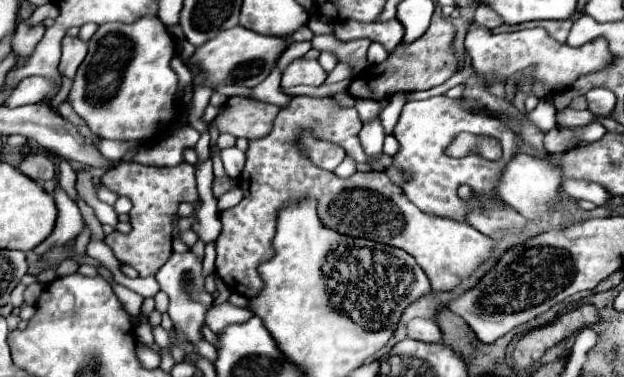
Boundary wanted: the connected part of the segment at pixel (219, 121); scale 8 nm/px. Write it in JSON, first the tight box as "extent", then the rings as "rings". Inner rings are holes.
{"extent":[213,96,279,140],"rings":[[[233,96],[227,100],[221,116],[215,118],[213,124],[217,124],[219,132],[229,132],[235,138],[253,140],[269,134],[277,112],[279,108],[273,104]]]}

